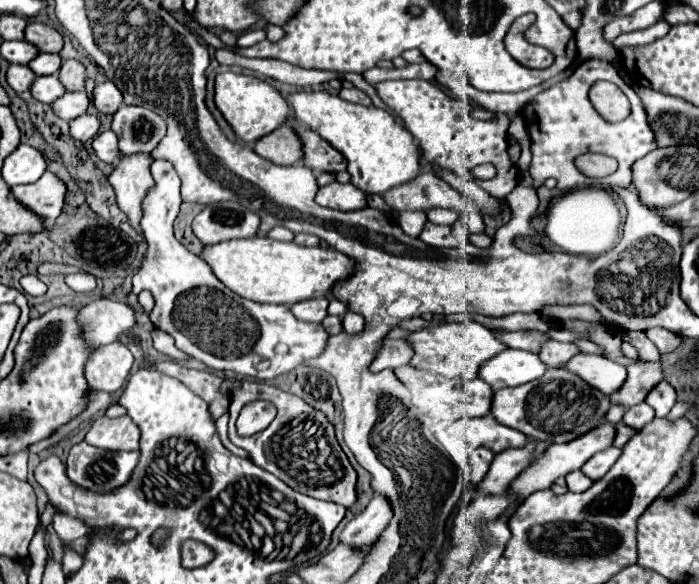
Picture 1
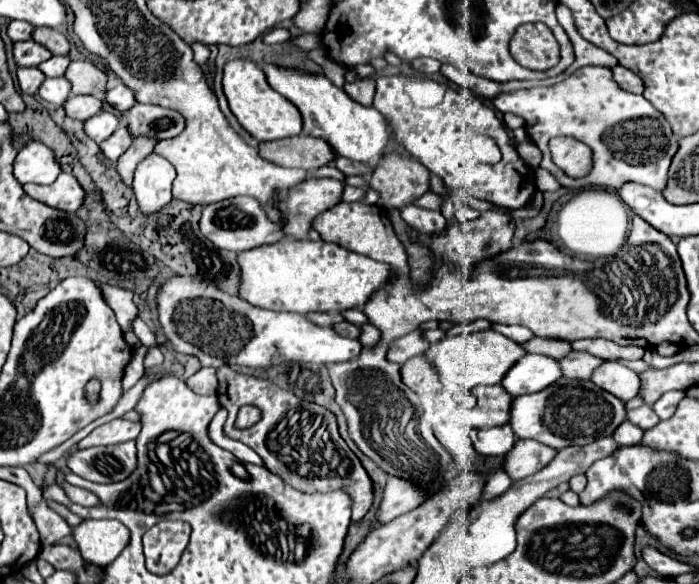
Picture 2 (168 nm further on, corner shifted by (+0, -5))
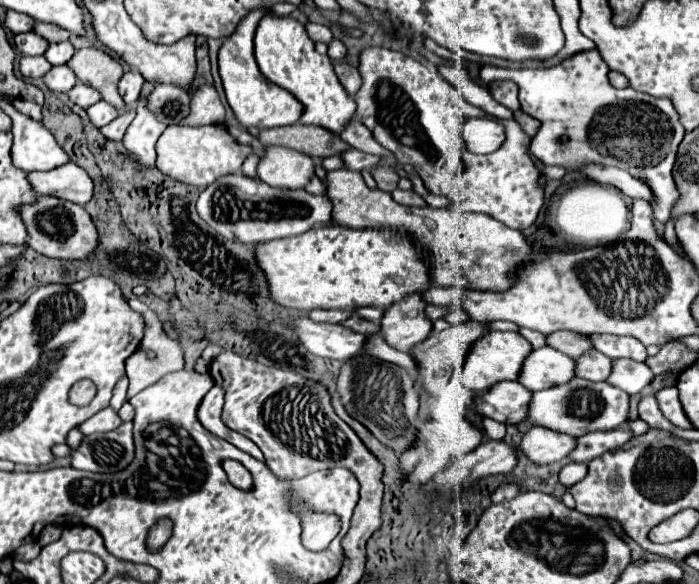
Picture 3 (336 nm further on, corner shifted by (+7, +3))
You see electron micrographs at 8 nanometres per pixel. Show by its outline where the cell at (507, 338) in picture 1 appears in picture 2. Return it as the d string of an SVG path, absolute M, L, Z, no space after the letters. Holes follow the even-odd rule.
M532 338L530 342L524 344L524 348L528 348L528 352L532 354L544 354L556 360L562 360L572 350L570 342L558 338Z

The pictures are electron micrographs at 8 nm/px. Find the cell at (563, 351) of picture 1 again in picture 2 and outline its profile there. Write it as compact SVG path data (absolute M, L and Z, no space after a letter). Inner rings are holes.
M572 350L564 360L560 360L564 368L566 378L578 378L578 380L590 380L594 370L602 364L604 360L588 354L588 352L576 352Z

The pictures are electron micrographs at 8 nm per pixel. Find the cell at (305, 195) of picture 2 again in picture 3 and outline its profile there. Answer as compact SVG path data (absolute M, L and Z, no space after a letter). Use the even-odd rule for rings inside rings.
M269 146L267 154L259 162L259 178L275 188L305 190L315 178L315 164L309 156L289 150Z

